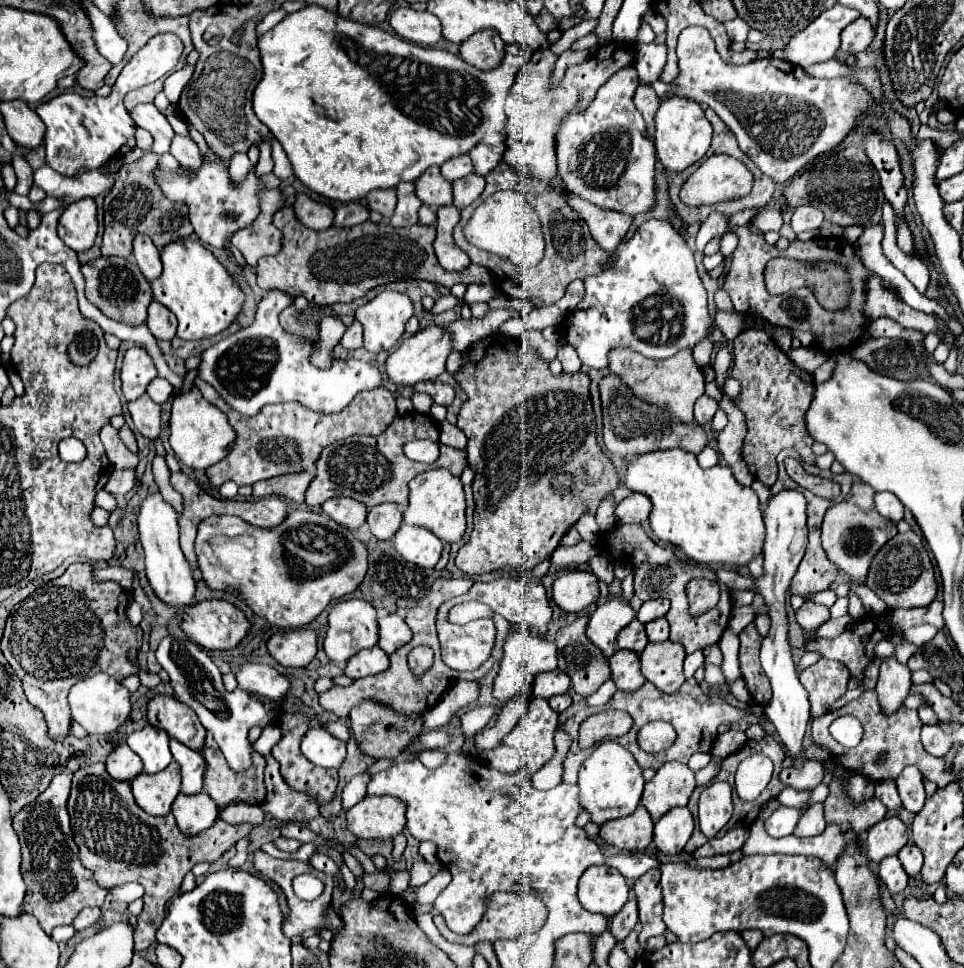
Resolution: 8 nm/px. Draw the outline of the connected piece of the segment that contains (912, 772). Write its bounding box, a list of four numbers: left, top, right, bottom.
[897,765,925,813]

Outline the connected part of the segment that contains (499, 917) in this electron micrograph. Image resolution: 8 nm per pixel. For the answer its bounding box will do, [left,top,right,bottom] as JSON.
[433,892,547,946]

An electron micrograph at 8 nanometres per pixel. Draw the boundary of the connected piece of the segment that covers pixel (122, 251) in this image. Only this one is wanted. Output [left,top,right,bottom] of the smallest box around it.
[101,153,193,259]

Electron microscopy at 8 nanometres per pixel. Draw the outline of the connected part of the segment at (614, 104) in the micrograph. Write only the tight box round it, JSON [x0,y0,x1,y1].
[555,66,655,215]

